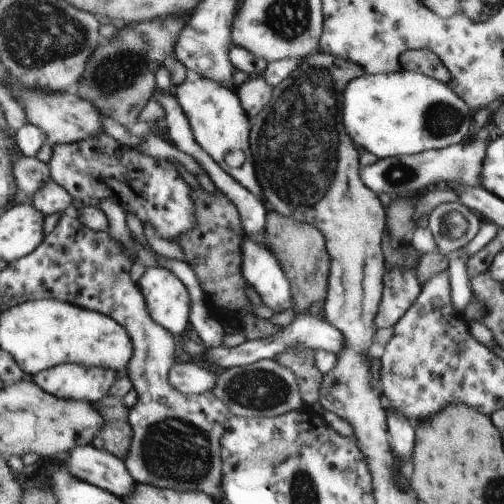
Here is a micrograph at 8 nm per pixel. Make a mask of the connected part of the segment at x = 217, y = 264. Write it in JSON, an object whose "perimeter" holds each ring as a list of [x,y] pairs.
{"perimeter":[[[202,187],[192,188],[196,205],[196,227],[180,236],[175,243],[184,252],[184,260],[195,272],[204,292],[204,302],[209,316],[216,319],[223,330],[228,323],[237,323],[247,340],[272,337],[282,331],[282,326],[271,320],[259,318],[251,312],[251,300],[247,296],[248,282],[241,272],[241,243],[245,236],[244,224],[237,205],[223,192],[208,192]]]}

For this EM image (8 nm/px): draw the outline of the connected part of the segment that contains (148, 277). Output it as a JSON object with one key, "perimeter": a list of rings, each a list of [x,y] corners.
{"perimeter":[[[149,267],[139,279],[149,312],[157,323],[175,336],[189,326],[191,298],[187,286],[164,267]]]}

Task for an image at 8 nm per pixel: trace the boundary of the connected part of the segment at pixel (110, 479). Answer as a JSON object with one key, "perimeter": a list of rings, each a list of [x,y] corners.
{"perimeter":[[[93,444],[73,447],[58,458],[69,472],[82,481],[125,498],[136,487],[136,479],[129,472],[125,461],[112,452],[101,450]]]}

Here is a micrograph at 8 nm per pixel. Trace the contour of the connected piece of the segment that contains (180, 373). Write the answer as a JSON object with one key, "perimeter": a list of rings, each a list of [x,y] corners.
{"perimeter":[[[178,362],[171,367],[169,382],[179,392],[190,395],[193,393],[201,394],[212,391],[218,384],[218,374],[214,374],[205,368],[203,364],[191,362]]]}

